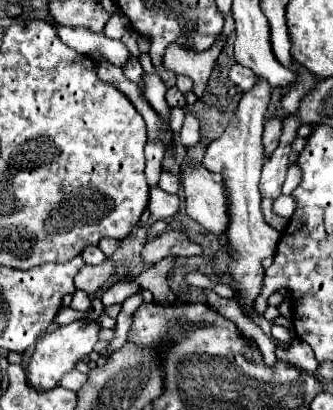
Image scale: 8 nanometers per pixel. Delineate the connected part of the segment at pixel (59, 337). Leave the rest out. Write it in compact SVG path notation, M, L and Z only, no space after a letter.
M77 320L69 326L59 326L51 334L45 334L43 338L37 340L37 346L29 362L29 382L43 388L53 388L55 384L59 384L65 372L75 368L77 360L83 360L93 350L97 340L99 340L99 324L95 320Z

